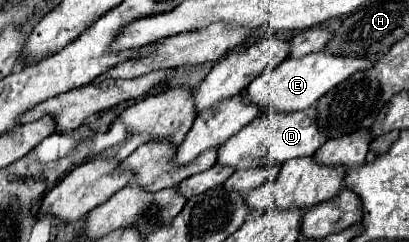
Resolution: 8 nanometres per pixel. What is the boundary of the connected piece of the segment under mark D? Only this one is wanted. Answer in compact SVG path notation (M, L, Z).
M315 107L291 115L277 115L273 111L269 115L257 115L247 127L243 127L237 135L233 135L229 143L219 147L217 165L227 165L239 171L251 167L269 167L297 157L311 157L325 143L325 135L317 131L315 121L317 121Z

